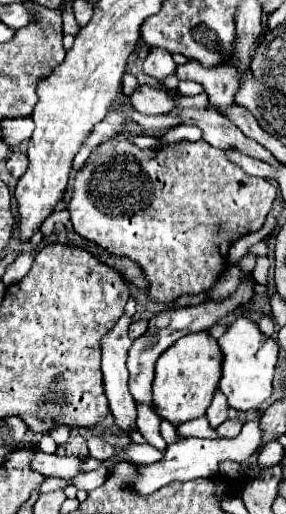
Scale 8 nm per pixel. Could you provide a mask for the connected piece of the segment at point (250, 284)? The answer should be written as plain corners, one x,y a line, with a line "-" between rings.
242,279
238,289
222,301
204,301
200,305
190,305
190,307
182,307
182,309
168,309
168,311
162,311
162,313
154,315
150,319
148,331
140,339
134,341
134,345
128,353
128,371
130,371
130,383
128,385
130,385
132,397
136,401
146,403
146,405
152,407
152,379
154,379
154,365
156,365
158,357
168,347
172,347
180,337
184,337
188,333
198,333
198,331
210,329
218,319
226,317
228,313
232,313
240,305
252,301
252,297
254,297
254,279

